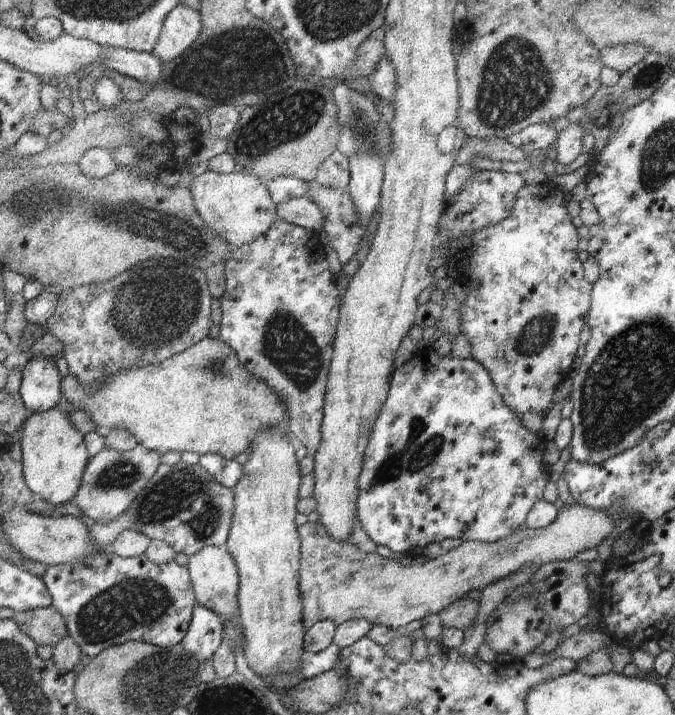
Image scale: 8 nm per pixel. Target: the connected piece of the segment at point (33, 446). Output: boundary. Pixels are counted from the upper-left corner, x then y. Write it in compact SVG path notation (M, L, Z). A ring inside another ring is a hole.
M59 407L32 413L24 423L19 440L22 450L23 475L28 488L52 504L71 501L80 486L89 461L83 434L72 424L70 414Z

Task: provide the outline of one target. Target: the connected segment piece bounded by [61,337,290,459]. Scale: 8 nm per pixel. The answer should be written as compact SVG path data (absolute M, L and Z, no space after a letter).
M210 337L160 364L113 375L105 379L95 391L84 390L77 378L69 374L61 380L61 391L70 402L78 404L78 408L90 414L102 432L129 430L138 443L160 455L170 451L190 451L199 455L219 454L233 459L242 452L248 452L255 438L264 431L280 427L290 433L288 409L283 400L266 381L252 376L225 342Z

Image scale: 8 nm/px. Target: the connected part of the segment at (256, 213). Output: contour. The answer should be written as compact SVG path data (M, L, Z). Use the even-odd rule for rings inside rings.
M208 170L194 178L190 189L195 209L206 226L236 248L264 236L278 219L277 204L272 200L271 192L265 183L250 173L237 171L221 175Z

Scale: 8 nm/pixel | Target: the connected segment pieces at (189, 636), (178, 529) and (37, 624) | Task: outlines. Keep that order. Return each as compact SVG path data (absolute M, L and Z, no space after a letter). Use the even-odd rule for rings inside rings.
M200 604L193 606L192 620L190 621L185 637L181 642L183 647L196 660L204 662L212 658L223 639L224 626L220 617Z
M161 463L132 504L107 523L95 522L90 526L89 537L97 547L107 549L123 531L132 529L149 539L167 542L174 552L192 556L205 546L226 546L234 507L233 489L220 484L200 463Z
M54 606L16 612L13 619L20 630L27 634L37 645L55 647L68 635L64 618Z

